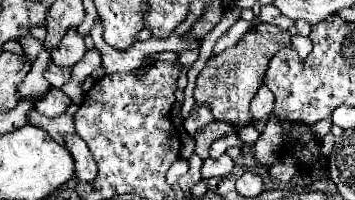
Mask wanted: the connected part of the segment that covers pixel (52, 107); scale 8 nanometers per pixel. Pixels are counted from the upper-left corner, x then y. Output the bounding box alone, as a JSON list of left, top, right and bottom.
[34,86,70,118]

